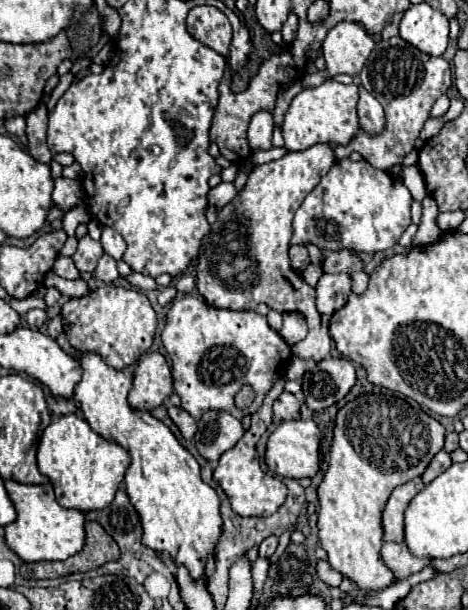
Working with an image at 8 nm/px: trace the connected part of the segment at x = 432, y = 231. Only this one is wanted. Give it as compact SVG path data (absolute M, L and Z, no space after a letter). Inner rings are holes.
M427 195L421 201L421 205L423 205L423 215L421 215L421 223L419 223L419 229L413 237L411 247L425 247L429 243L437 243L437 239L441 239L441 235L445 235L437 225L439 209L437 209L435 199L431 195Z

